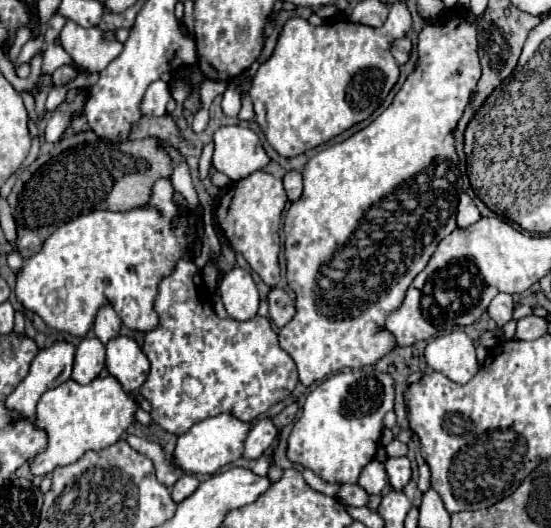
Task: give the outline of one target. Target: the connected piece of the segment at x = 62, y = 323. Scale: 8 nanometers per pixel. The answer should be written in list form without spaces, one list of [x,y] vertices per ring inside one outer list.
[[[158,178],[152,186],[148,204],[142,208],[132,208],[126,212],[93,210],[56,228],[44,240],[40,252],[26,258],[16,274],[16,300],[24,310],[38,314],[46,326],[78,338],[84,338],[92,330],[96,312],[106,304],[116,310],[124,326],[130,330],[150,332],[158,326],[158,314],[154,310],[158,284],[174,272],[178,260],[192,260],[196,220],[198,218],[194,214],[184,214],[180,206],[174,204],[174,188],[170,178]]]

